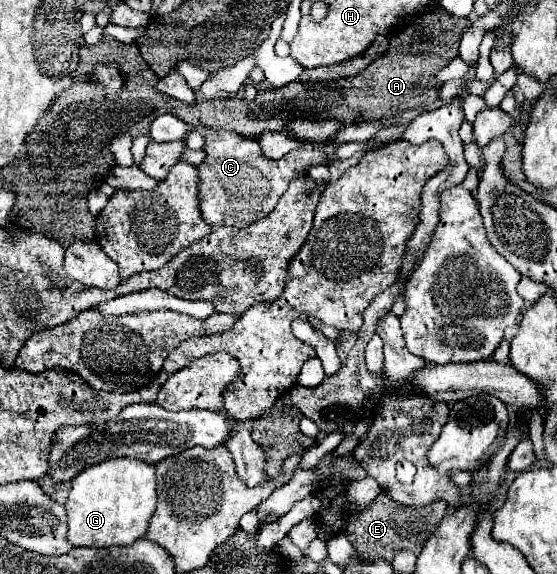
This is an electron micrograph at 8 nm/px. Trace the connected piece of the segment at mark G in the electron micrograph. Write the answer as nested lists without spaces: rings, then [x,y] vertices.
[[[111,458],[91,466],[73,478],[73,488],[65,504],[69,514],[69,542],[93,548],[129,546],[145,536],[155,504],[155,466],[135,458]]]

